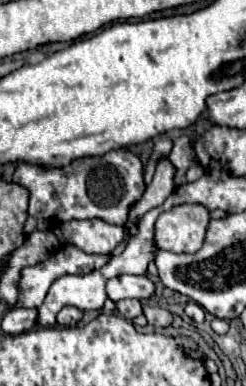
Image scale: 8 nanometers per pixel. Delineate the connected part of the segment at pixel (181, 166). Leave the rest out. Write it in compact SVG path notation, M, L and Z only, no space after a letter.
M181 136L175 140L175 146L169 154L169 160L173 162L177 174L175 174L175 184L181 186L185 184L185 170L195 162L195 152L193 152L193 146L191 146L191 140L187 136Z

